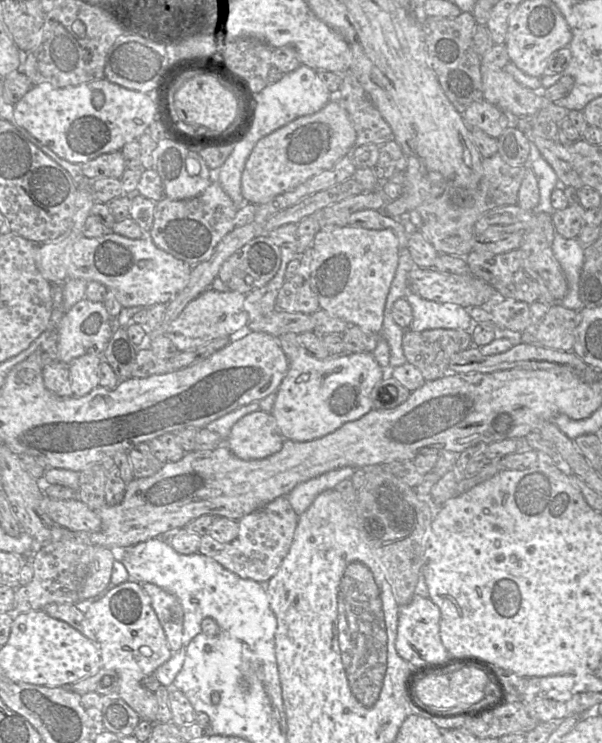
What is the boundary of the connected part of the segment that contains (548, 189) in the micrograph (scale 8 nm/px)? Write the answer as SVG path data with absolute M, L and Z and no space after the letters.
M532 143L529 158L525 166L529 166L535 173L540 190L540 201L533 211L535 213L544 212L552 214L555 210L551 204L551 194L557 186L560 186L559 179L554 169Z

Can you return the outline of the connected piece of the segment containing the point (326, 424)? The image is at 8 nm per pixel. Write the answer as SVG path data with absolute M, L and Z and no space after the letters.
M283 334L277 340L289 360L289 370L275 392L271 414L285 440L306 442L321 438L340 428L343 424L358 420L372 407L371 393L384 377L386 370L377 363L372 353L344 353L319 360L308 354L298 343L297 334Z

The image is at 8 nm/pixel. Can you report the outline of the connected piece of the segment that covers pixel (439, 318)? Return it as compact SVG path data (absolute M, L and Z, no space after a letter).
M408 292L405 296L412 309L412 322L408 329L421 332L432 329L469 331L472 319L468 309L452 303L437 303Z

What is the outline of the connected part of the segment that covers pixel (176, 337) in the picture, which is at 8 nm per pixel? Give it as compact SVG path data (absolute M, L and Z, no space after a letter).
M211 288L192 300L167 328L167 336L180 352L190 351L213 340L229 337L246 326L248 313L244 308L245 295L235 291L218 292Z

